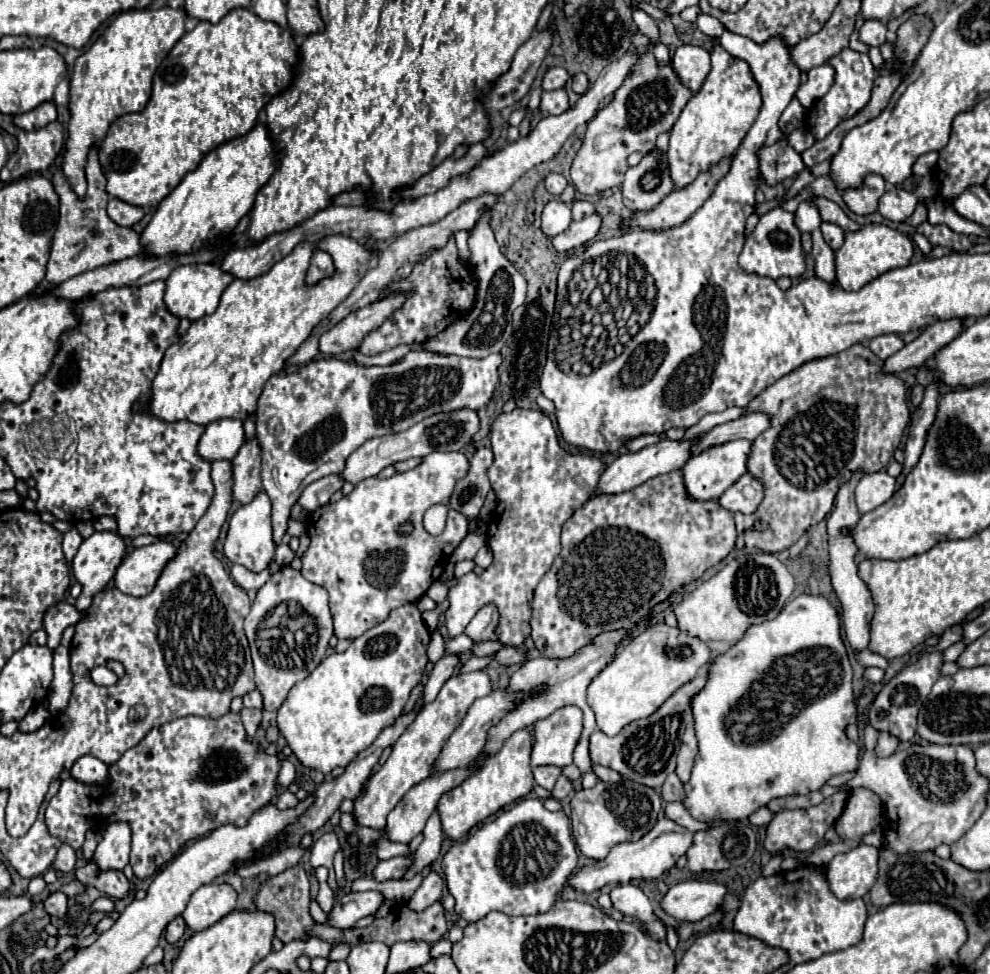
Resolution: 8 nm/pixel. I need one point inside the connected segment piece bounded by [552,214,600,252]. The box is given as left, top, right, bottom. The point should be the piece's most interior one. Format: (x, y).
(578, 233)

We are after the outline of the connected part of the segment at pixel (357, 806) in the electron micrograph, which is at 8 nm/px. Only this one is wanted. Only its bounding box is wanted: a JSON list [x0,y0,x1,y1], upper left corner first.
[354,670,492,830]

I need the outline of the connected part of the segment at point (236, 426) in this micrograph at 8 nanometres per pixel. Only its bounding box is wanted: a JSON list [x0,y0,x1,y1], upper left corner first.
[198,418,244,462]

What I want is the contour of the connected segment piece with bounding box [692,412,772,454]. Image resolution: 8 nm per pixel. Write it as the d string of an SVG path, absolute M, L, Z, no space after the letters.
M750 412L750 414L744 414L732 422L726 422L726 424L720 424L716 428L712 428L700 442L698 446L694 446L692 454L698 454L710 446L716 446L716 444L724 444L724 442L730 442L730 440L738 440L738 438L748 438L748 440L754 440L758 438L764 430L768 430L772 418L770 414L764 414L764 412Z

